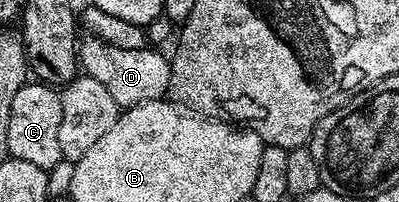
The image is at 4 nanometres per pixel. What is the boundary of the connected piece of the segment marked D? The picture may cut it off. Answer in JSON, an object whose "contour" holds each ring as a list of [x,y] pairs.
{"contour":[[[88,37],[79,46],[78,61],[85,74],[101,82],[114,101],[127,109],[148,100],[163,98],[167,94],[171,62],[166,55],[156,51],[159,50],[152,47],[142,50],[118,49],[101,39]]]}

